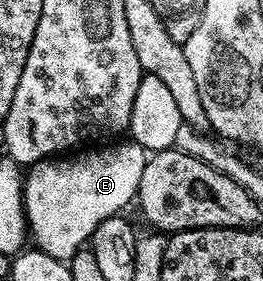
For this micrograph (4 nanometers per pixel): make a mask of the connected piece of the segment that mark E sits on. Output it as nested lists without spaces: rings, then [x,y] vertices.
[[[111,141],[106,145],[95,145],[90,149],[79,149],[30,164],[28,171],[31,172],[26,172],[23,180],[23,211],[27,215],[30,238],[35,238],[34,246],[38,250],[49,253],[49,257],[69,261],[90,240],[91,234],[97,225],[101,225],[101,221],[105,221],[105,217],[126,212],[130,203],[132,206],[139,193],[141,173],[145,173],[149,152],[137,142],[119,142],[123,141]]]

